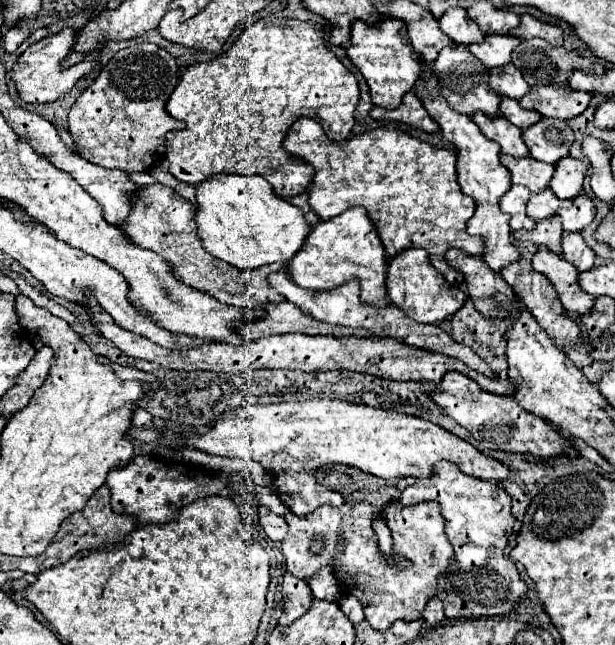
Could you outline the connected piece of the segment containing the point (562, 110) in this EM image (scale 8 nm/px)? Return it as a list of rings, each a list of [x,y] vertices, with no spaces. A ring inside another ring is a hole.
[[[566,83],[566,85],[546,85],[546,87],[534,85],[526,93],[526,97],[522,97],[518,103],[524,109],[538,111],[542,117],[572,119],[588,107],[590,99],[592,99],[590,93],[570,89],[570,85]]]

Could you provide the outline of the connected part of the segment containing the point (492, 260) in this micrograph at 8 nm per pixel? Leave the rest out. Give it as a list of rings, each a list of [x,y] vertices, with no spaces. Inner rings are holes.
[[[420,61],[422,73],[414,85],[414,93],[418,93],[422,105],[426,107],[426,111],[430,113],[430,117],[434,117],[434,121],[440,125],[442,135],[456,145],[456,153],[458,153],[458,183],[462,187],[462,193],[472,197],[476,201],[476,211],[472,215],[472,219],[468,221],[468,233],[470,235],[478,235],[484,241],[484,253],[482,259],[484,263],[498,271],[504,269],[506,265],[514,263],[520,259],[520,251],[518,247],[512,245],[510,241],[510,219],[500,211],[500,197],[510,189],[510,171],[500,163],[500,147],[496,141],[488,139],[482,135],[482,131],[478,129],[478,125],[474,125],[474,121],[470,117],[466,117],[464,113],[454,113],[448,107],[448,101],[442,97],[440,85],[438,85],[438,77],[434,73],[434,69],[428,67],[428,63]]]

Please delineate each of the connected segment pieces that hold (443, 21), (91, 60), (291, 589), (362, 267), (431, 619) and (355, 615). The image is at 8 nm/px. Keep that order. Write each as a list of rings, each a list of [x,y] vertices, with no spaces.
[[[450,7],[440,17],[440,29],[458,45],[470,45],[484,39],[482,29],[478,29],[478,23],[472,21],[462,7]]]
[[[62,29],[60,33],[56,35],[50,35],[34,45],[30,45],[16,61],[16,65],[12,67],[12,79],[16,83],[16,91],[20,95],[20,101],[26,103],[26,105],[40,105],[40,103],[50,103],[50,101],[56,101],[60,95],[68,93],[74,83],[84,77],[86,73],[92,71],[92,67],[98,63],[100,59],[100,51],[94,51],[90,53],[82,63],[70,67],[70,69],[62,69],[62,61],[70,55],[72,51],[72,45],[76,41],[78,33],[74,29]]]
[[[286,573],[284,575],[284,613],[278,623],[292,625],[298,617],[302,617],[310,609],[312,601],[314,597],[308,583],[304,579],[294,577],[292,573]]]
[[[350,207],[330,221],[320,221],[314,225],[312,233],[306,237],[304,247],[296,253],[288,265],[290,279],[306,289],[334,289],[346,281],[360,281],[360,301],[372,307],[386,307],[386,253],[376,237],[376,229],[366,215],[366,209]]]
[[[432,597],[428,601],[428,605],[426,605],[426,609],[422,611],[422,619],[428,625],[432,625],[432,627],[438,625],[438,623],[442,623],[442,619],[444,619],[444,605],[442,605],[442,601],[436,599],[436,597]]]
[[[344,597],[344,599],[340,601],[340,609],[342,609],[342,613],[344,613],[354,625],[364,619],[362,605],[356,601],[356,597]]]

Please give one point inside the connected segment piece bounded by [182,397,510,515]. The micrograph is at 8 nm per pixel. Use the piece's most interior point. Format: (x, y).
(291, 440)

